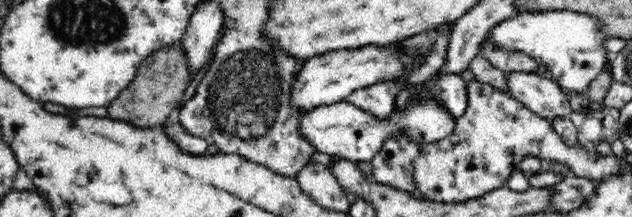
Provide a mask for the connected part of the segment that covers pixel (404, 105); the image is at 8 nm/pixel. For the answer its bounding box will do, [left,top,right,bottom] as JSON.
[394,72,466,119]

